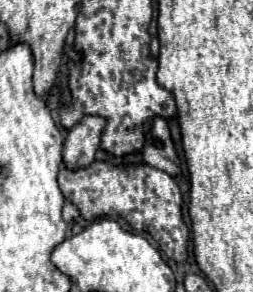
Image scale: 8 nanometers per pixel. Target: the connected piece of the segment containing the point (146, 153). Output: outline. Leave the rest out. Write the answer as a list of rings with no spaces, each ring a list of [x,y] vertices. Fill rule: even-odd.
[[[153,117],[153,125],[149,133],[145,133],[145,145],[141,149],[141,157],[147,165],[161,169],[169,175],[179,173],[179,157],[175,153],[171,133],[169,133],[165,119]]]

